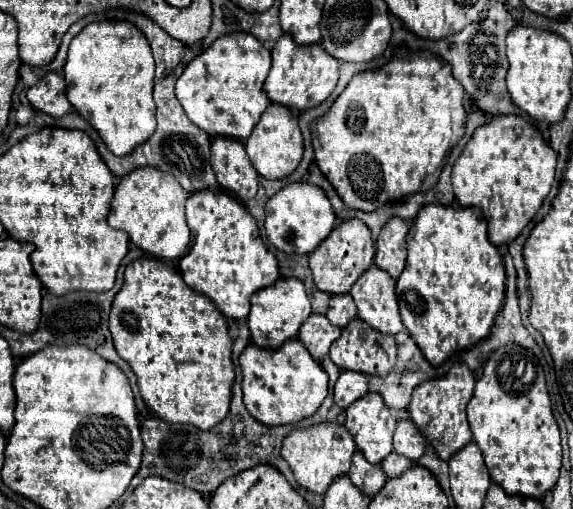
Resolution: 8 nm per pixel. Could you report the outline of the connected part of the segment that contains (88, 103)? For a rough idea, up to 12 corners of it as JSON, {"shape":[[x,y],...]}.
{"shape":[[129,22],[69,44],[67,100],[117,156],[155,130],[155,62]]}

